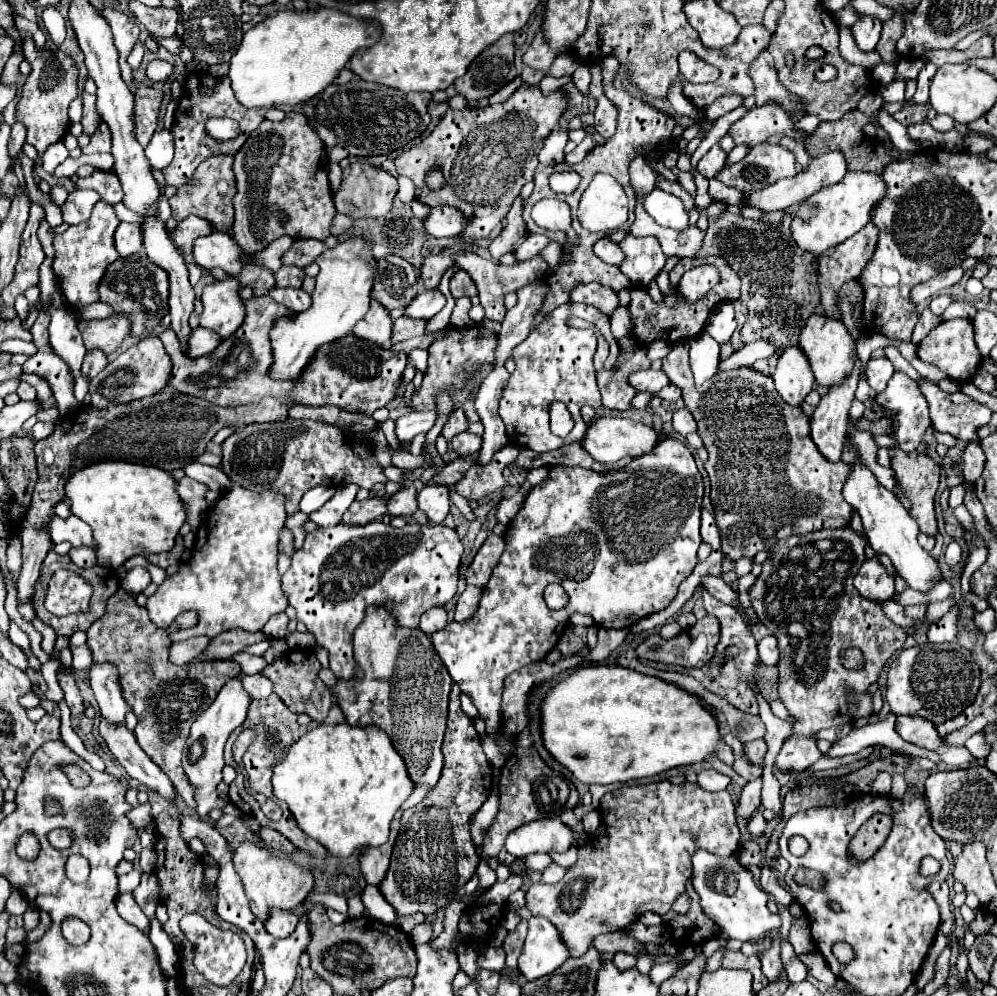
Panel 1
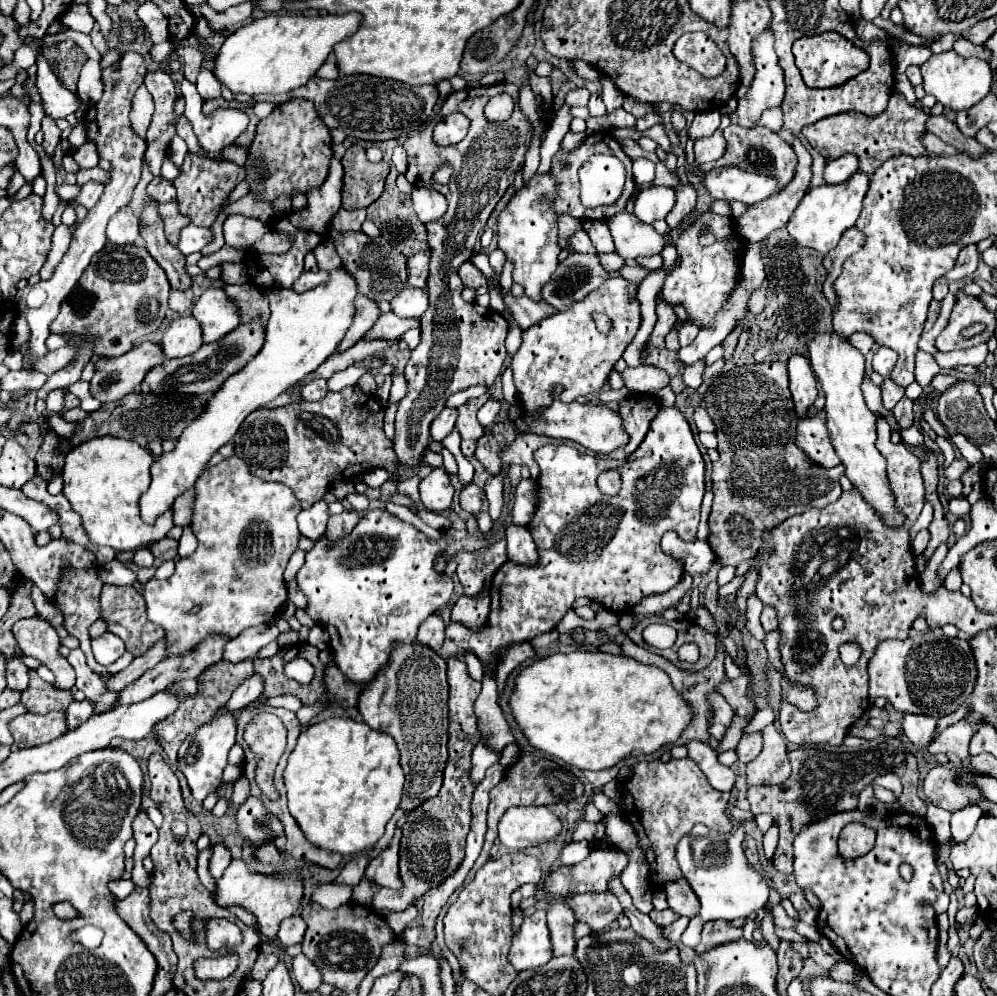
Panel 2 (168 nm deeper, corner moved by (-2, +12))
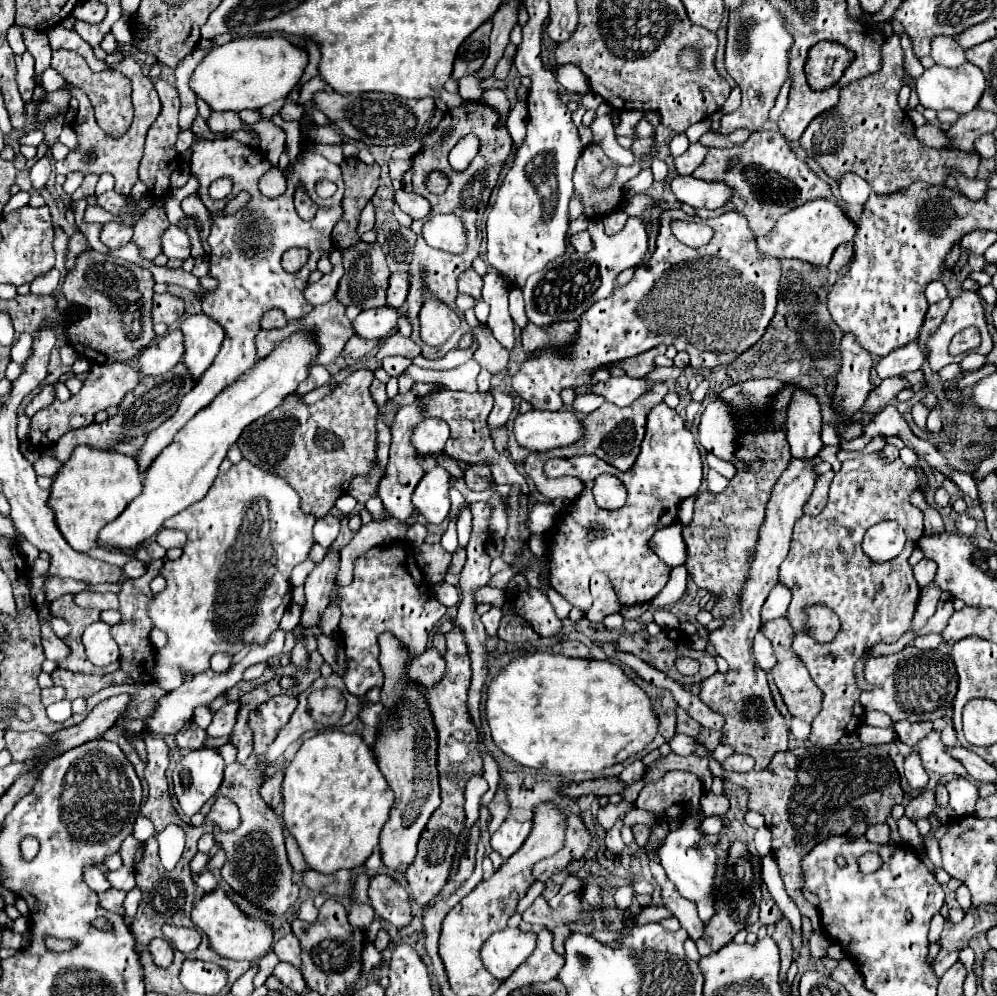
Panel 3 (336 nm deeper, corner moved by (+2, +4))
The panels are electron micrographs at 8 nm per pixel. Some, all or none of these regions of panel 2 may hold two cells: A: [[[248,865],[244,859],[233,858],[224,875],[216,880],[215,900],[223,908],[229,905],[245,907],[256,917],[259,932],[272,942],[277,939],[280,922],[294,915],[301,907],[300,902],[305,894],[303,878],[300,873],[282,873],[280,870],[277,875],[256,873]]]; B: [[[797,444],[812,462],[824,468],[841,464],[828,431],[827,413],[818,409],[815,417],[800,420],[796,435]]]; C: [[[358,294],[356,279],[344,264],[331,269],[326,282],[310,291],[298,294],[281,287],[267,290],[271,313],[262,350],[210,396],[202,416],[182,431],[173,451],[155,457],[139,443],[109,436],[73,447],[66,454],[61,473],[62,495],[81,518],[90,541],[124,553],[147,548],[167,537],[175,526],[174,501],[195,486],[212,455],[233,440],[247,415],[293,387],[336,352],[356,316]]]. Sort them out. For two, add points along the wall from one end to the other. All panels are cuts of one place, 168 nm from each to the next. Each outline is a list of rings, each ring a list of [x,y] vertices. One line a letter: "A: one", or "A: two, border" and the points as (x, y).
A: one
B: one
C: two, border (157, 457), (150, 467), (149, 486), (138, 501), (139, 513), (150, 523), (171, 508)

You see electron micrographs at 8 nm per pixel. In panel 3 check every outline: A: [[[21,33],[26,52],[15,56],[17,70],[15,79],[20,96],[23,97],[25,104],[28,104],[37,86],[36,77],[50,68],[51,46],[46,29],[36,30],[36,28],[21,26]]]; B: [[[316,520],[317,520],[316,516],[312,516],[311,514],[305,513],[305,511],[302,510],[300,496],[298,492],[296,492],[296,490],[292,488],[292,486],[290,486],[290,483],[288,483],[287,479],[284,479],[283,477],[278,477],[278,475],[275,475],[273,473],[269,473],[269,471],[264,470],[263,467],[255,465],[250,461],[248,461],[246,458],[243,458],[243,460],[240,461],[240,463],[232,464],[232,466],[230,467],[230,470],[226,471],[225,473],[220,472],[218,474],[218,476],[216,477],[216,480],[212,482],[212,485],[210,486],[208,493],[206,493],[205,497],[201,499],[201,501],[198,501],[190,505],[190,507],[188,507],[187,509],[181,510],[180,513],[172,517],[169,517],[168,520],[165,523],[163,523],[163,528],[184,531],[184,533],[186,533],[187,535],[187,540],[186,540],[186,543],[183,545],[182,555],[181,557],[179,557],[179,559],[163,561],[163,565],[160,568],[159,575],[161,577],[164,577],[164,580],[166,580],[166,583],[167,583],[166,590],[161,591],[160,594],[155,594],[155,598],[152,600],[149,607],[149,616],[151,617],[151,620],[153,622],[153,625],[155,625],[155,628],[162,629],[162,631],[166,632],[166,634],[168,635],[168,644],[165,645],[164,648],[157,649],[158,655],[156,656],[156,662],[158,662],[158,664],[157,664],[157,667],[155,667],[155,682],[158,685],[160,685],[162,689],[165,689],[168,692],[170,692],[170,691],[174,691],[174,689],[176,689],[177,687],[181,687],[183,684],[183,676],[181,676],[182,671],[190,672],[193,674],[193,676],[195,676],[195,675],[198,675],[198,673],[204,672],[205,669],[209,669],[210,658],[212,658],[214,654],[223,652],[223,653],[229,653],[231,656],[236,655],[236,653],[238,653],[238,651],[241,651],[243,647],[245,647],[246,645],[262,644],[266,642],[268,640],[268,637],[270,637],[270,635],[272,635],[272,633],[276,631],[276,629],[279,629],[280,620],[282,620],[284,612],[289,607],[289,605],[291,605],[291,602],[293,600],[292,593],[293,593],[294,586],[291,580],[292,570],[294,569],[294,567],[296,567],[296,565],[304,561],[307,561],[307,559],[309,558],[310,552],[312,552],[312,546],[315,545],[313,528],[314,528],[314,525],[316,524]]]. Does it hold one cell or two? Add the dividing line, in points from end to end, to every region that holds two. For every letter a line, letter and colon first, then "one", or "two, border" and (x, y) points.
A: two, border (26, 52), (34, 61), (34, 74), (36, 76)
B: one

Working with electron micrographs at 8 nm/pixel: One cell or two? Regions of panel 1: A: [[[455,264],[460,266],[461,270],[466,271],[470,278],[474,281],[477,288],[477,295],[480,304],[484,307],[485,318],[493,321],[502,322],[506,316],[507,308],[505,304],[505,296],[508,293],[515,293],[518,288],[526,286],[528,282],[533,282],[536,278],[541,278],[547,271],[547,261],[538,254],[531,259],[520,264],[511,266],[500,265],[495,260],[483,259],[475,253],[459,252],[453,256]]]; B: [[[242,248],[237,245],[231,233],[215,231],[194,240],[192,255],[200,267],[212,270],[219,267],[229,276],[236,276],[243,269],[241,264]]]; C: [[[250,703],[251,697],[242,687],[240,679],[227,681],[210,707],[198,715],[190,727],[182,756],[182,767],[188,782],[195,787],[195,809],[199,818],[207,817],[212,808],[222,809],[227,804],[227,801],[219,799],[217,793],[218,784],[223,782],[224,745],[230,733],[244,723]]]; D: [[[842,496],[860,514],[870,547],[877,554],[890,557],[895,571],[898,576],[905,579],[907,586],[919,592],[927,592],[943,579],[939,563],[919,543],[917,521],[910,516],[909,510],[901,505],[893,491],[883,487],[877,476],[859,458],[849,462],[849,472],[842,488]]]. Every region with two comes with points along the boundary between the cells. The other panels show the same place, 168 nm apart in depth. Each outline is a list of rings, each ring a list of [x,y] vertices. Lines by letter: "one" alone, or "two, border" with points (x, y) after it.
A: one
B: one
C: one
D: one

